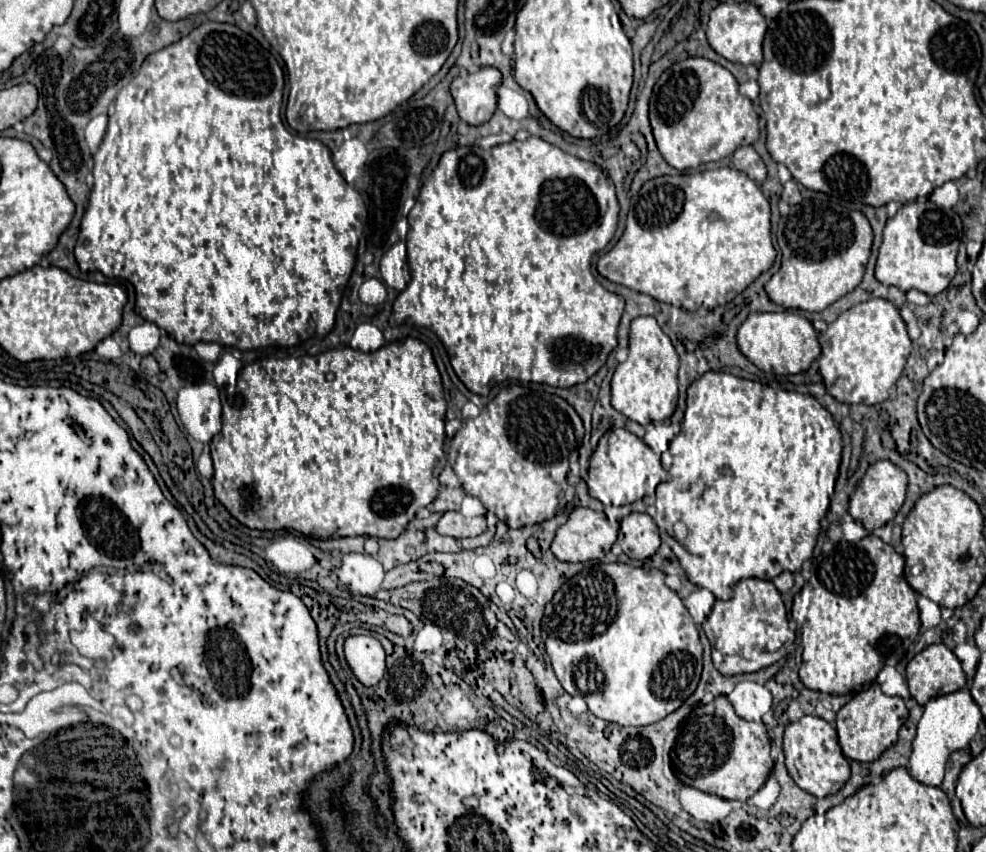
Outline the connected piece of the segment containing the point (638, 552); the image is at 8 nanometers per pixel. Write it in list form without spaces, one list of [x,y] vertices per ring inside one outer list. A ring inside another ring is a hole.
[[[631,512],[627,518],[621,520],[617,542],[631,560],[651,558],[661,544],[657,524],[649,514],[641,512]]]

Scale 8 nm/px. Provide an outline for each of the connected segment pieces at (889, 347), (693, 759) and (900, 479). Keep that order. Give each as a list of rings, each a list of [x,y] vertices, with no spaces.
[[[873,298],[855,304],[831,322],[825,334],[819,336],[821,356],[817,358],[827,394],[845,404],[879,404],[885,402],[899,380],[907,356],[911,354],[911,340],[899,310],[883,298]]]
[[[719,696],[707,706],[697,706],[681,724],[671,750],[673,772],[681,784],[727,800],[745,802],[765,784],[773,770],[769,750],[765,724],[739,718],[731,702]]]
[[[889,460],[873,462],[867,468],[863,480],[859,482],[855,494],[851,496],[849,514],[853,516],[853,520],[861,522],[869,532],[877,530],[877,528],[885,526],[887,522],[891,522],[895,518],[895,514],[899,512],[899,508],[905,502],[905,494],[907,494],[907,476],[905,476],[905,472]]]

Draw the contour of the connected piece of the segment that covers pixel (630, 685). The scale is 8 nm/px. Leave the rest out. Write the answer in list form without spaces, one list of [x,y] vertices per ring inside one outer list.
[[[613,562],[613,564],[593,564],[589,568],[583,568],[579,574],[575,574],[571,580],[567,580],[553,596],[553,600],[547,604],[545,608],[545,616],[543,616],[543,622],[541,622],[541,632],[543,632],[543,640],[545,640],[545,650],[547,650],[547,656],[551,658],[551,664],[553,664],[553,670],[561,682],[561,686],[571,694],[571,696],[581,696],[589,710],[597,716],[597,718],[603,718],[607,722],[615,722],[615,724],[621,724],[621,726],[647,726],[647,724],[653,724],[657,720],[663,720],[665,716],[669,716],[671,712],[675,712],[697,688],[697,682],[701,678],[701,670],[703,670],[703,644],[699,640],[699,632],[697,632],[697,626],[695,622],[691,620],[687,608],[683,606],[681,598],[677,592],[673,592],[667,584],[665,584],[665,574],[657,568],[637,568],[637,566],[629,566],[629,564],[619,564],[619,562]]]

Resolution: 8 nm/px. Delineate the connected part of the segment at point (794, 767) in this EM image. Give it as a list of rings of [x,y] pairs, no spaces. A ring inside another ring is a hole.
[[[803,716],[799,722],[789,724],[783,736],[783,752],[789,776],[795,780],[799,788],[805,792],[825,798],[829,794],[837,794],[841,786],[849,780],[849,760],[843,756],[841,746],[837,742],[835,728],[817,716]]]

